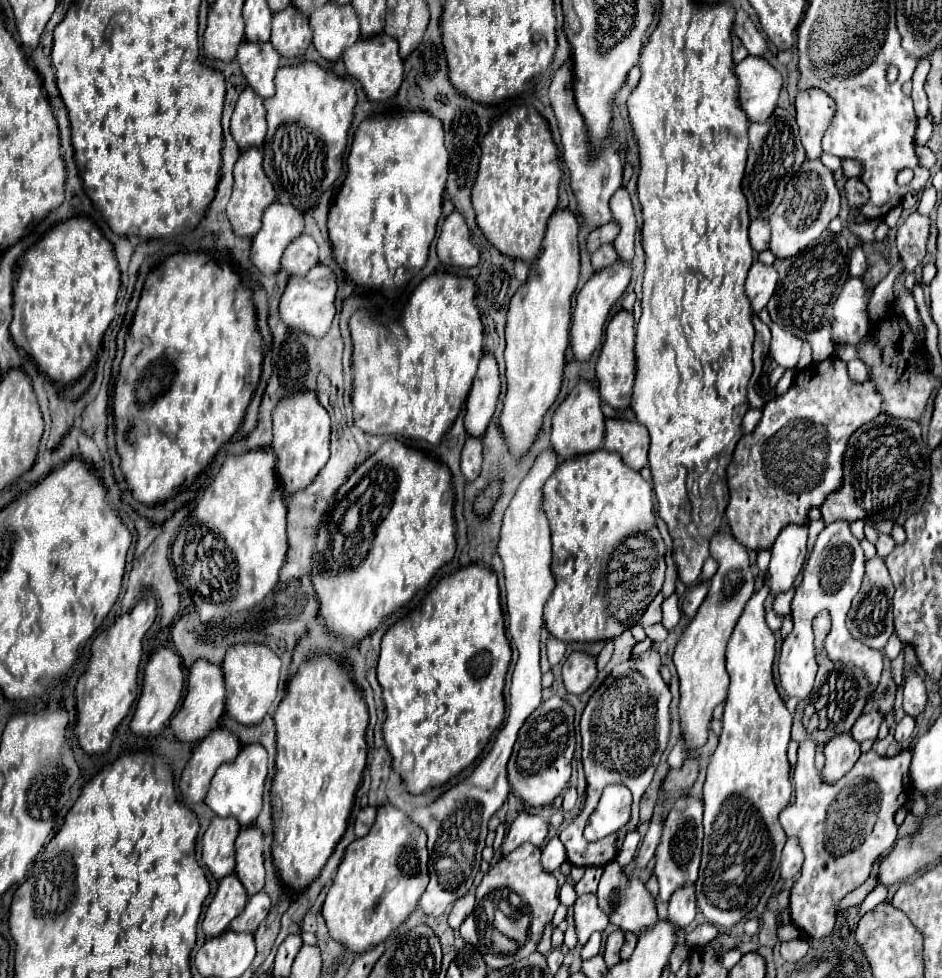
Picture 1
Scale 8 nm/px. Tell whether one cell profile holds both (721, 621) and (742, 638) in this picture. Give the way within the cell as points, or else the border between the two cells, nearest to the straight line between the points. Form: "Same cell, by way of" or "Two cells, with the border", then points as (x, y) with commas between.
Two cells, with the border (725, 701), (730, 683), (729, 674), (725, 667), (727, 645), (729, 645), (735, 625), (752, 594)

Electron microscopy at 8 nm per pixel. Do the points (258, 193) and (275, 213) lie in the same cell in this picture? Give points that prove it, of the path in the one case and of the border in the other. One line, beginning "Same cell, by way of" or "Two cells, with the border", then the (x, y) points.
Two cells, with the border (252, 239), (260, 231), (261, 219), (264, 215), (264, 210), (268, 206), (270, 206), (272, 202), (277, 201)

